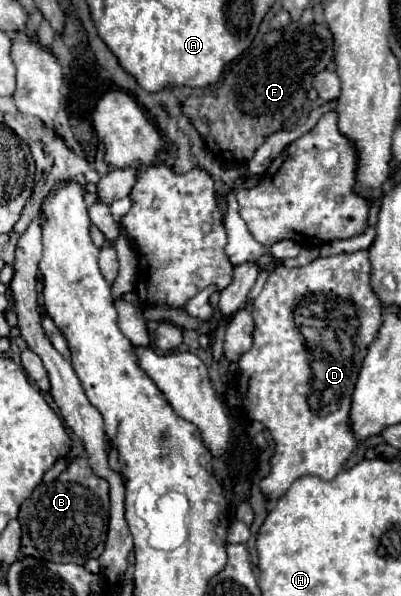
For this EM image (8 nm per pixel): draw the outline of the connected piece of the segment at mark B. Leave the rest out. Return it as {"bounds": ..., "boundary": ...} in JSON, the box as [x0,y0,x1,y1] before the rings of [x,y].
{"bounds":[18,458,108,566],"boundary":[[[76,458],[54,482],[42,482],[32,492],[20,508],[18,522],[22,526],[22,556],[84,566],[86,560],[98,558],[104,550],[104,526],[108,526],[108,484],[92,474],[86,458]]]}

